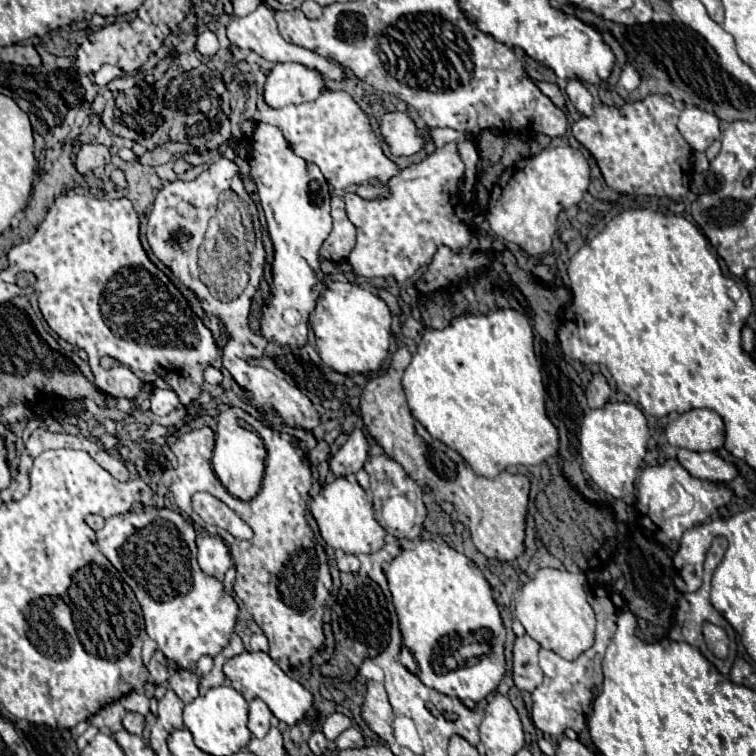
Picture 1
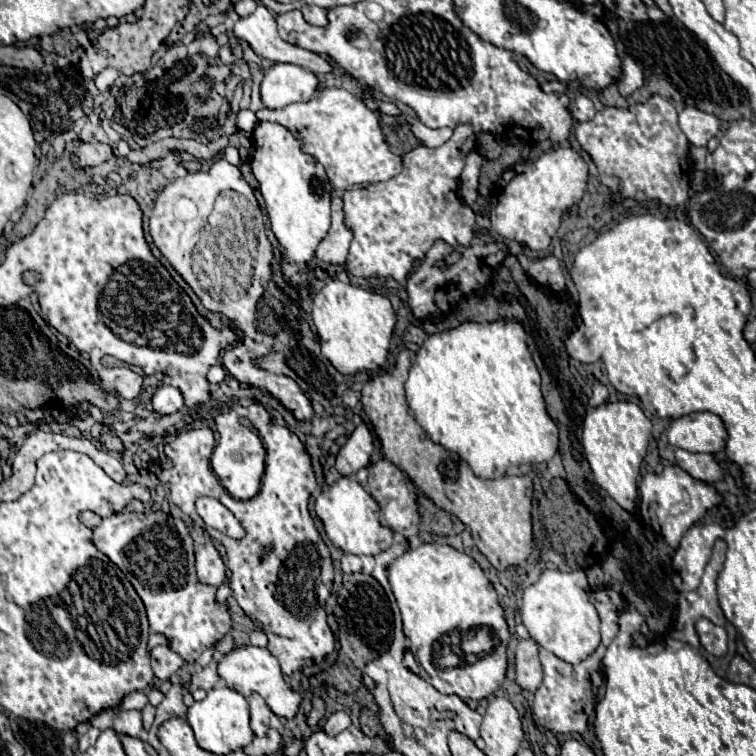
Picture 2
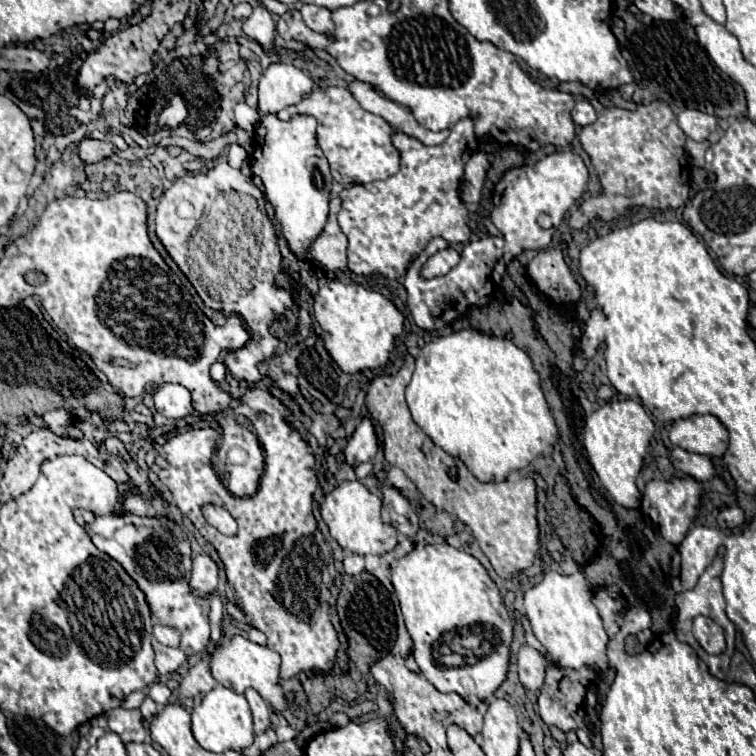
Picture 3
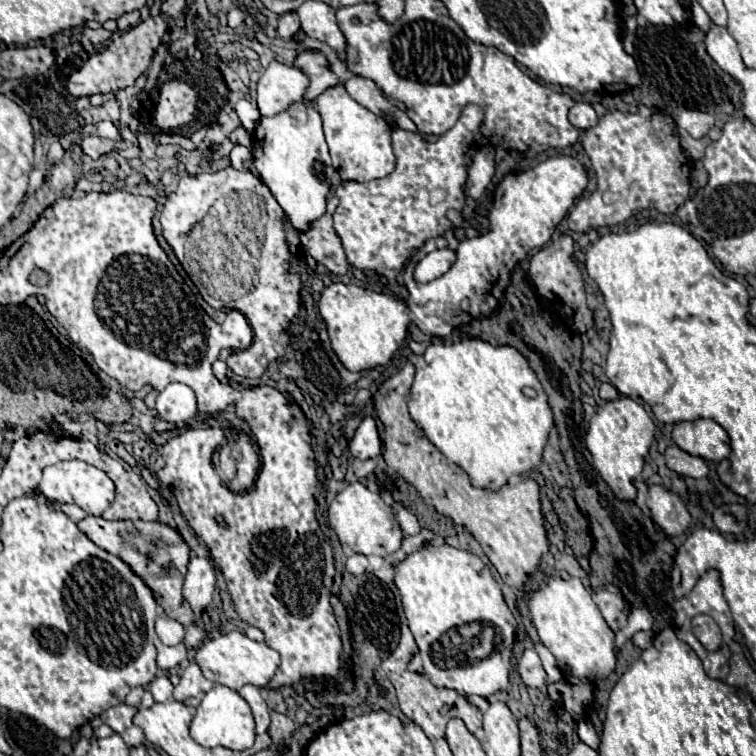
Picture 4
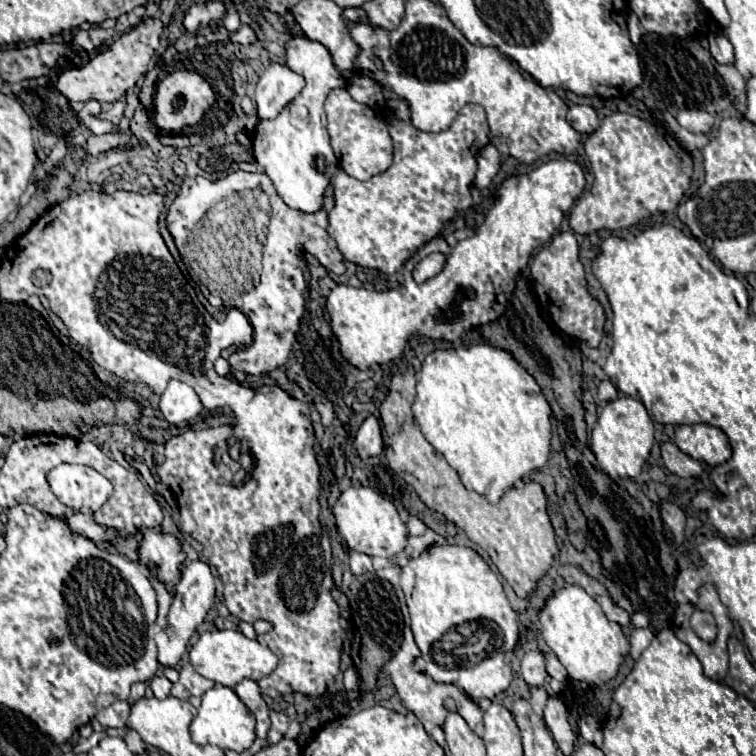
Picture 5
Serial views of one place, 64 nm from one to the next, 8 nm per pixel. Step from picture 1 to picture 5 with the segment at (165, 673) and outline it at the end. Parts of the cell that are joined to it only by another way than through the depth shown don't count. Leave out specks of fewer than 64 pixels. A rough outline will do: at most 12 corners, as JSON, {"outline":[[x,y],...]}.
{"outline":[[190,562],[156,634],[158,662],[176,666],[214,606],[214,576]]}

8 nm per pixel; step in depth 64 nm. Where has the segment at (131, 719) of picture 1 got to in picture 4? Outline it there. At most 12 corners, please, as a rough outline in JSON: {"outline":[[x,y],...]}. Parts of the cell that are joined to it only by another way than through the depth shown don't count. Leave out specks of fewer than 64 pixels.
{"outline":[[122,702],[100,714],[102,722],[122,734],[132,726],[136,708]]}

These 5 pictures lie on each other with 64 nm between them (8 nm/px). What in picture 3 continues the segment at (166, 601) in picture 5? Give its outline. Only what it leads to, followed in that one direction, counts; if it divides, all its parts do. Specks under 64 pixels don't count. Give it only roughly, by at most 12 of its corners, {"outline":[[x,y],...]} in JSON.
{"outline":[[156,624],[154,636],[166,646],[180,644],[176,628]]}

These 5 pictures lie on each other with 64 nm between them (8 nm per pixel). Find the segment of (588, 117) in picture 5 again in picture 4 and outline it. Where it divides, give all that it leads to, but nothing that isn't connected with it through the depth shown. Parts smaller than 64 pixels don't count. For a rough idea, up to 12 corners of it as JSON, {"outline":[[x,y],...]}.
{"outline":[[586,102],[570,108],[568,120],[578,130],[598,124],[594,108]]}

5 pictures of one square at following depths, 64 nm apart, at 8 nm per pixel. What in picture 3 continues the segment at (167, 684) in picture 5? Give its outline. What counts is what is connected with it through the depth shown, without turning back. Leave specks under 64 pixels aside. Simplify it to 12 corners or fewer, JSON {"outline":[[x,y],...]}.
{"outline":[[154,682],[148,696],[164,706],[172,696],[166,682]]}

